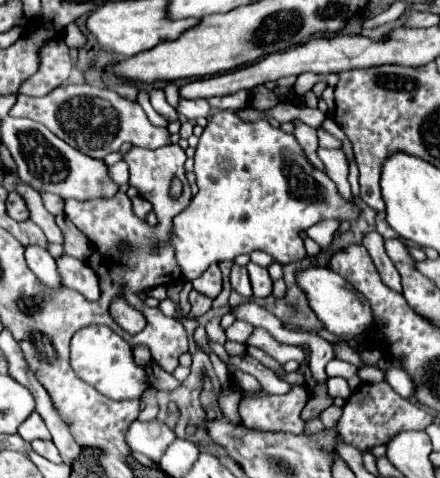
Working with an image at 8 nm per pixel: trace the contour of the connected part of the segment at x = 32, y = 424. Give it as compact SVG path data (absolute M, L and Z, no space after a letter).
M33 412L33 414L19 426L19 434L21 434L21 438L27 440L27 442L33 442L33 440L37 440L37 438L41 438L41 440L51 440L51 434L49 434L47 426L45 426L43 418L37 416L37 412Z

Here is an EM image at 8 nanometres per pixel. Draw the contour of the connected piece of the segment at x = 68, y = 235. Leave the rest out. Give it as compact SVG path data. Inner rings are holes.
M63 214L57 216L55 222L57 222L57 226L63 232L63 250L69 256L75 256L79 260L87 260L89 254L91 254L91 244L83 236L83 232L79 232L79 228L67 216L63 216Z

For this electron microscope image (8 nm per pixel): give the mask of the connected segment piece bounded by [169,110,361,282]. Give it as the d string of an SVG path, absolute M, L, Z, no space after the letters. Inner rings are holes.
M231 110L215 112L209 124L205 126L201 140L195 152L195 176L199 192L191 198L189 206L173 218L173 230L169 232L169 244L175 252L177 264L181 268L181 276L191 282L201 276L211 262L233 260L239 254L251 254L253 250L263 250L273 256L279 264L299 262L307 256L301 232L311 228L321 220L339 220L339 222L355 222L361 214L361 208L345 200L333 180L321 170L315 170L307 164L305 156L299 152L299 144L293 134L285 134L279 128L269 126L267 120L259 122L241 122ZM299 168L301 174L309 174L309 178L293 176L289 180L287 172Z

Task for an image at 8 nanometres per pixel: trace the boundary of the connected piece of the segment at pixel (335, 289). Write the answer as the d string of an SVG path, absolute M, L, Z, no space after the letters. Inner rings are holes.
M309 268L309 270L303 270L303 272L297 272L297 282L305 290L309 306L319 316L325 330L329 330L337 338L341 338L341 340L361 338L365 334L365 330L371 326L373 316L371 316L369 302L361 294L357 294L347 284L347 280L343 276L339 276L337 272L327 270L327 268Z

